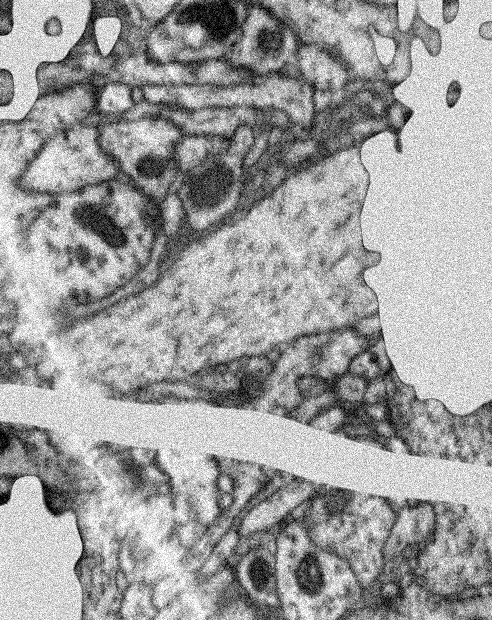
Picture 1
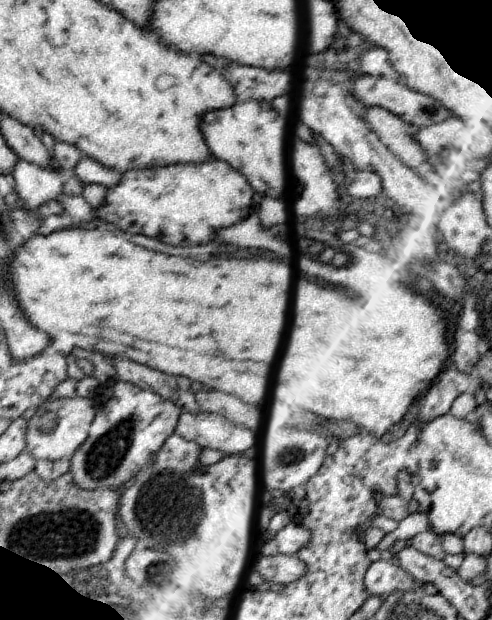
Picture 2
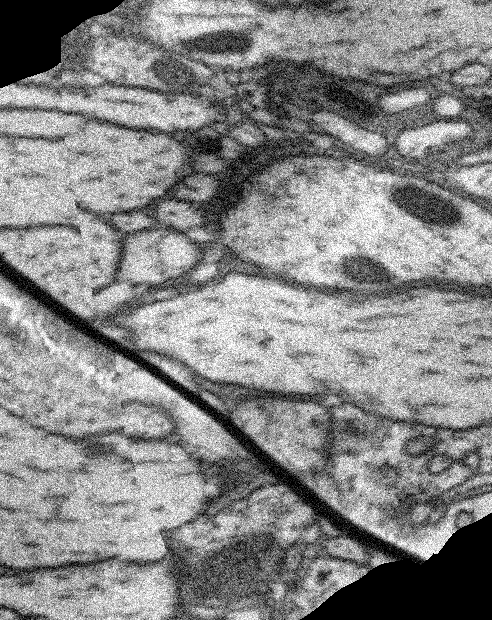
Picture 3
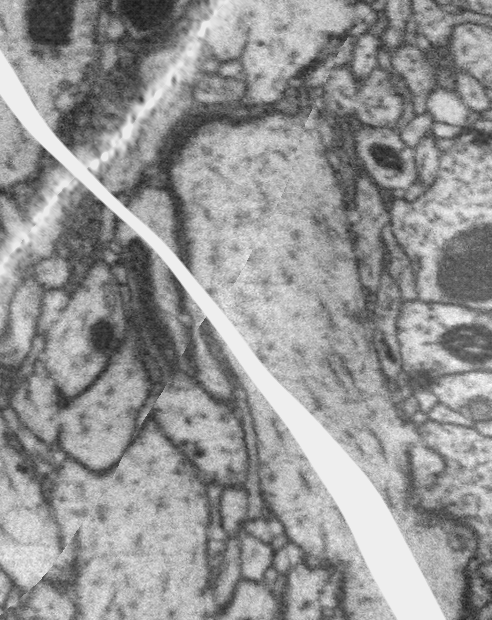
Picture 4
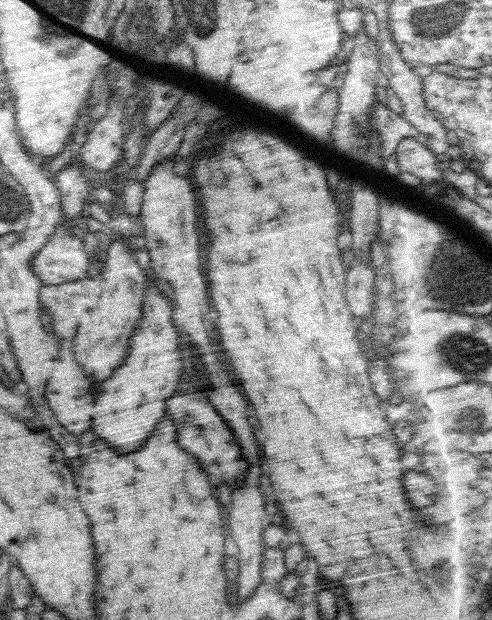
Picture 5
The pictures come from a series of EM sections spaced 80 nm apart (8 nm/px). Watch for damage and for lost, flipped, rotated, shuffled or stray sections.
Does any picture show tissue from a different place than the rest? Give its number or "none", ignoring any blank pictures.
3

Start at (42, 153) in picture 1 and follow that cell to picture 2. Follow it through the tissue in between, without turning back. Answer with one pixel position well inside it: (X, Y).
(247, 136)

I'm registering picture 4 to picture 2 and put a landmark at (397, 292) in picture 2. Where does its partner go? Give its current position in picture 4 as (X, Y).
(160, 175)

